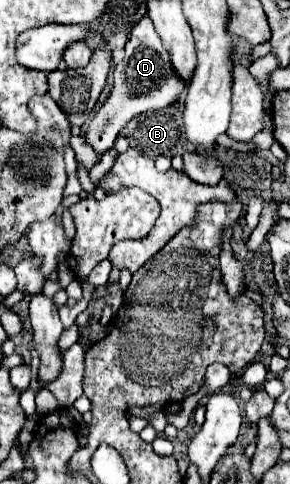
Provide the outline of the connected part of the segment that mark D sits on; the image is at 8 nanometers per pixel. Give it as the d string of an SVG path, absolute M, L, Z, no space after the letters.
M144 17L130 33L122 65L114 67L114 89L92 117L86 131L86 143L96 151L96 155L104 155L114 147L120 129L132 117L144 111L156 111L174 105L186 87L188 83L176 75L170 61L170 53L162 47L162 41L154 31L152 21Z

